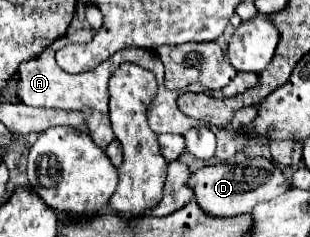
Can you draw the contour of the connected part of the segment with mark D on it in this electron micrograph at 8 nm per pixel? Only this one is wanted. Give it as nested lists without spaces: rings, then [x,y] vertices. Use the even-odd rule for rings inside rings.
[[[241,157],[241,159],[229,161],[229,163],[207,165],[199,171],[195,171],[189,177],[187,185],[189,185],[189,189],[195,191],[197,205],[211,217],[245,215],[257,203],[271,201],[289,189],[289,181],[279,171],[279,167],[273,165],[273,161],[263,159],[263,157]]]

